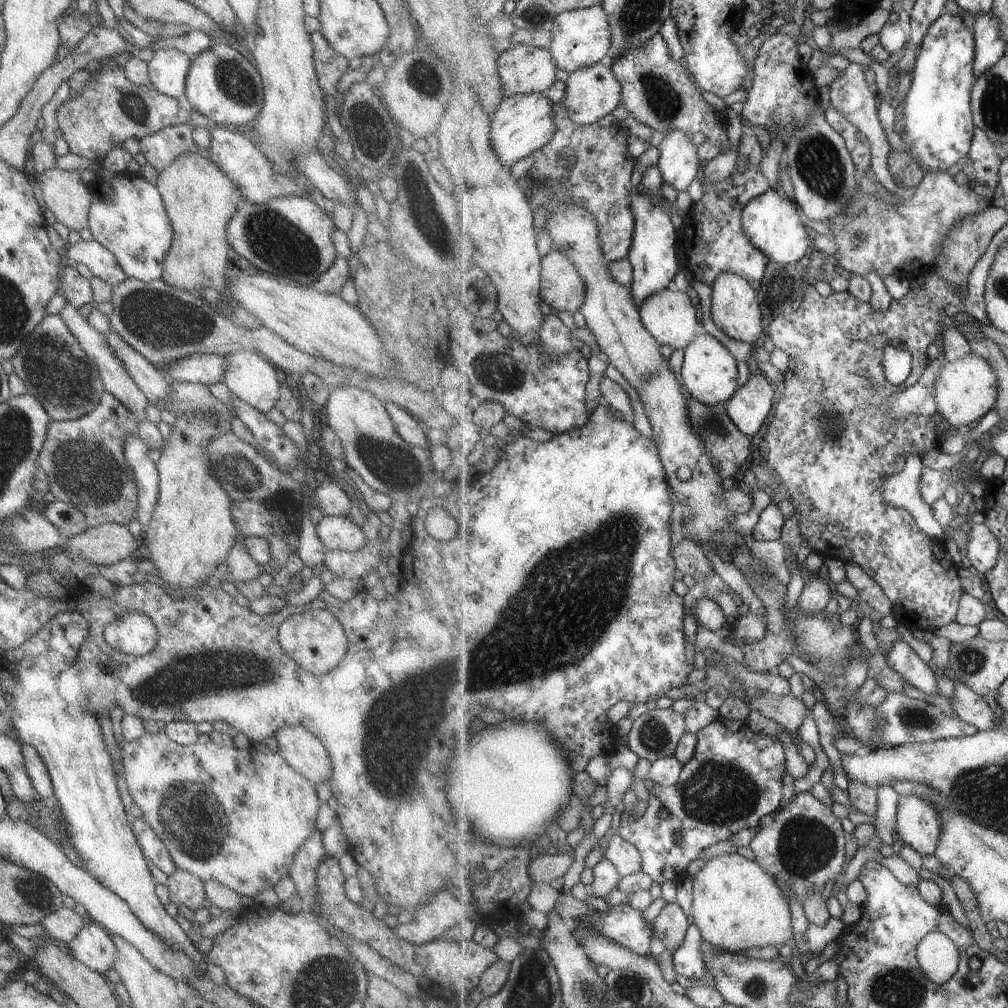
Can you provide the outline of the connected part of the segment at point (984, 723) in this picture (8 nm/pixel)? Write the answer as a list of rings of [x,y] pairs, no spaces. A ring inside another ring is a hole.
[[[961,680],[957,682],[955,696],[949,700],[949,703],[960,719],[969,725],[977,726],[981,731],[993,729],[999,722],[999,718],[995,716],[995,712],[983,696],[979,696]]]

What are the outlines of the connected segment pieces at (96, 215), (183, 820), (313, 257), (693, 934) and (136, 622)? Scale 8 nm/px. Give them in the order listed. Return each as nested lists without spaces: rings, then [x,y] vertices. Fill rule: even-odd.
[[[123,172],[114,177],[96,173],[95,178],[86,184],[86,187],[90,190],[92,198],[86,216],[86,227],[91,232],[92,240],[104,246],[115,257],[119,268],[127,277],[143,282],[159,279],[163,257],[171,244],[172,228],[156,186],[143,180],[140,172]]]
[[[143,733],[138,739],[124,741],[122,746],[122,774],[126,789],[134,802],[142,812],[142,819],[149,825],[149,828],[157,835],[157,838],[168,850],[169,856],[177,869],[188,872],[196,876],[203,883],[214,880],[233,890],[237,894],[254,898],[257,892],[271,890],[272,885],[278,882],[283,876],[288,874],[292,856],[306,838],[316,829],[314,822],[319,802],[315,795],[314,786],[297,774],[284,760],[278,752],[258,752],[252,745],[246,749],[235,748],[233,745],[222,747],[211,741],[201,744],[195,741],[190,745],[178,745],[171,742],[161,733]]]
[[[301,196],[273,197],[262,203],[240,201],[226,226],[226,239],[233,258],[239,254],[253,266],[274,274],[278,279],[311,285],[320,274],[332,265],[337,253],[331,243],[331,232],[335,230],[331,215],[320,209],[311,199]]]
[[[693,923],[688,930],[686,941],[672,956],[673,968],[682,979],[700,981],[708,973],[705,961],[702,959],[701,943],[705,941],[699,927]]]
[[[132,611],[124,613],[117,623],[104,628],[102,637],[111,648],[133,656],[146,655],[156,641],[150,620]]]

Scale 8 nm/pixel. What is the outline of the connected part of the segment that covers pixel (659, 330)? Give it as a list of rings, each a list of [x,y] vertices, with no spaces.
[[[673,288],[662,290],[649,296],[644,303],[640,304],[640,312],[643,324],[649,329],[649,332],[661,343],[667,344],[677,350],[685,350],[697,336],[697,326],[699,326],[700,310],[695,308],[691,296],[687,292],[673,290]]]

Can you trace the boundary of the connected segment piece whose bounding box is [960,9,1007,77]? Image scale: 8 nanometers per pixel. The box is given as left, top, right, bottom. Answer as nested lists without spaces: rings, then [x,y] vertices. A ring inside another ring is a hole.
[[[963,9],[960,15],[974,30],[976,42],[974,71],[978,77],[1005,56],[1007,41],[1000,35],[1000,20],[993,10],[974,13]]]

